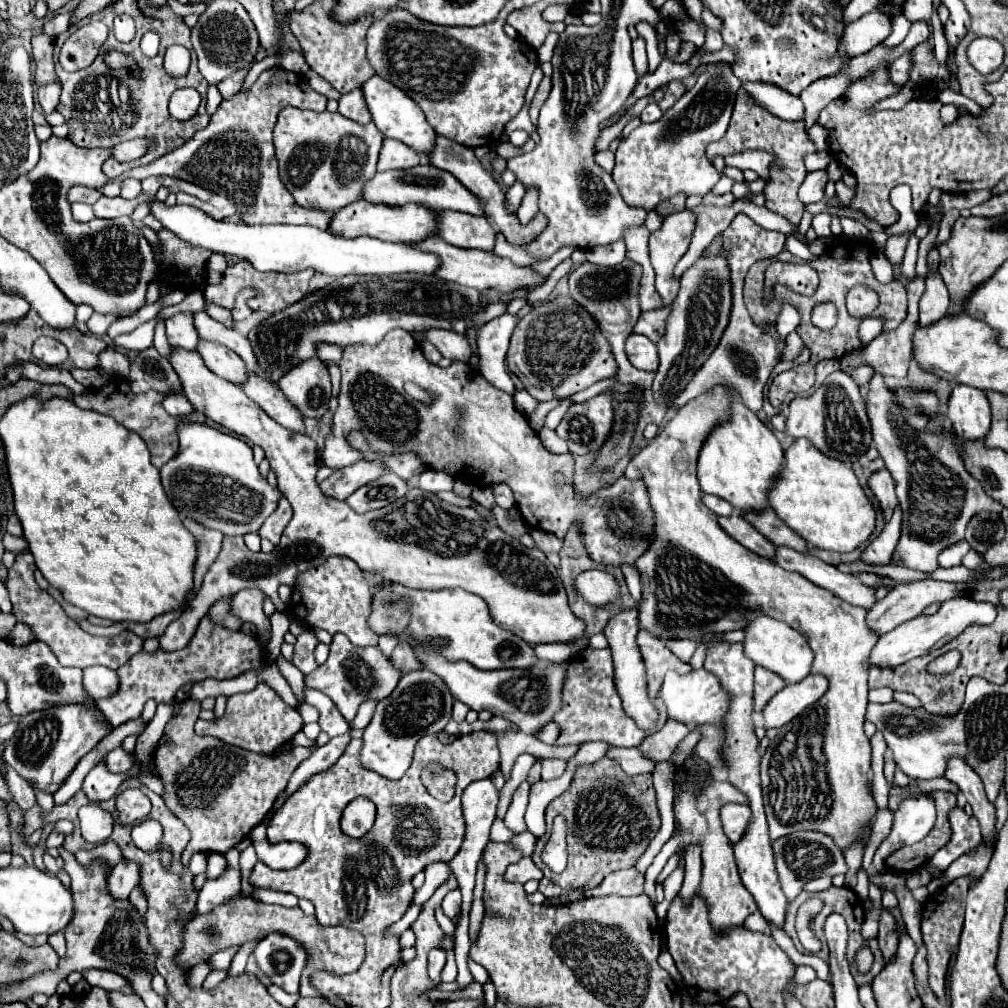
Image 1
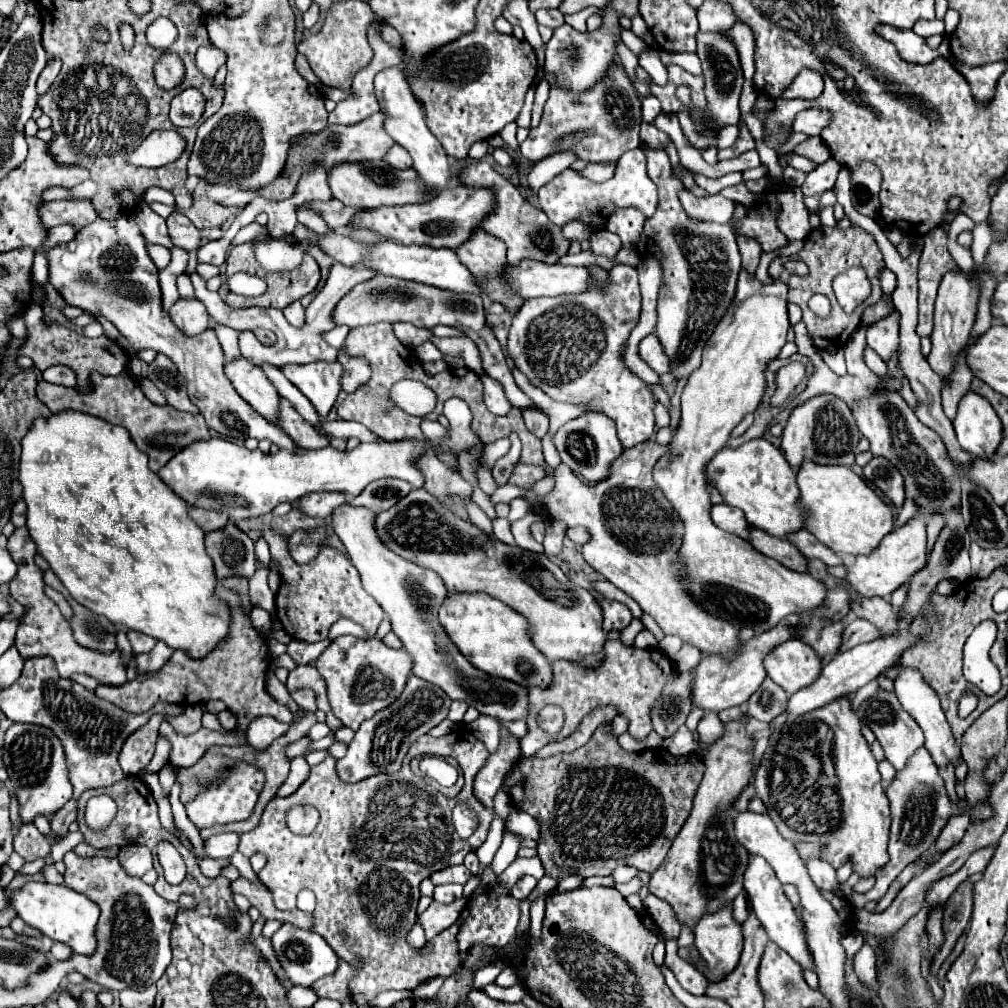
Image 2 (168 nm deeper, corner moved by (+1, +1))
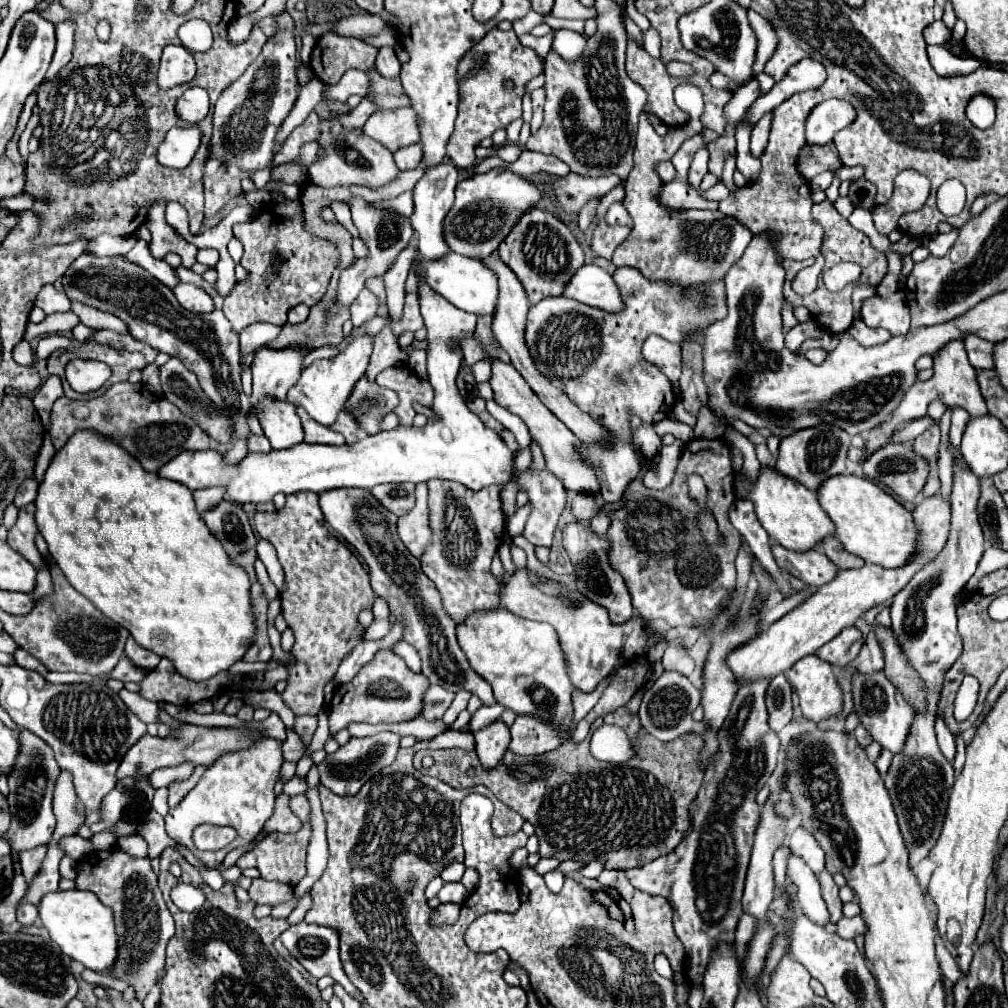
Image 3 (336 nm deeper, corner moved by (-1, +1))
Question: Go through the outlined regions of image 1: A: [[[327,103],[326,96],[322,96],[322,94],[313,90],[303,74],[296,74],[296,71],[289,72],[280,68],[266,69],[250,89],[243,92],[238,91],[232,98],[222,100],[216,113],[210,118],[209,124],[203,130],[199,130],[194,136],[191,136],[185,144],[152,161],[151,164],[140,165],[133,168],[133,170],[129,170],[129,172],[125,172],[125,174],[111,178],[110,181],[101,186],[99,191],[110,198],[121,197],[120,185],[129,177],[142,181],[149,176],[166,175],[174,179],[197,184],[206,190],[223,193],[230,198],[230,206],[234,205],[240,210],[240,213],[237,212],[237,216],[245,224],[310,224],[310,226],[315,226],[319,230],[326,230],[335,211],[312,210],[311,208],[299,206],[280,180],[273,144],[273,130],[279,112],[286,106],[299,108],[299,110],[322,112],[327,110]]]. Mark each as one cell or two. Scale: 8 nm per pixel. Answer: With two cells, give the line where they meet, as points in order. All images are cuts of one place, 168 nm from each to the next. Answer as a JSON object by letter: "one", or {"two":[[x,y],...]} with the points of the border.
{"A":"one"}

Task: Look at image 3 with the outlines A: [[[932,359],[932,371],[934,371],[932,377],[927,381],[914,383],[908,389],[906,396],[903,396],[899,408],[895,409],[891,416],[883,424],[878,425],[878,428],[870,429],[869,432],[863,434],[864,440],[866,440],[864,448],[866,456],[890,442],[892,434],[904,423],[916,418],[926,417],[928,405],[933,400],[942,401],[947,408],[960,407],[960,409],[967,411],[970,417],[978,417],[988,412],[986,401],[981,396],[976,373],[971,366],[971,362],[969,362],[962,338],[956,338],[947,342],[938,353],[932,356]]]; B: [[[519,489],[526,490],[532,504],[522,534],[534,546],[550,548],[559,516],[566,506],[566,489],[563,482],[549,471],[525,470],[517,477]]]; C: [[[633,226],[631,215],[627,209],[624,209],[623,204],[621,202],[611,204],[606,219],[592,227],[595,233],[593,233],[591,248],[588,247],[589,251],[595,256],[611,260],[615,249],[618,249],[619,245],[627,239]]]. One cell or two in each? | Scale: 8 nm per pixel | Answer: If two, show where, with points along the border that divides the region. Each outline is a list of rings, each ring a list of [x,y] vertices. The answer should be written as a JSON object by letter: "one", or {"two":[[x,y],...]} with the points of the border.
{"A":"one","B":"one","C":{"two":[[604,219],[608,224],[623,224],[630,228]]}}

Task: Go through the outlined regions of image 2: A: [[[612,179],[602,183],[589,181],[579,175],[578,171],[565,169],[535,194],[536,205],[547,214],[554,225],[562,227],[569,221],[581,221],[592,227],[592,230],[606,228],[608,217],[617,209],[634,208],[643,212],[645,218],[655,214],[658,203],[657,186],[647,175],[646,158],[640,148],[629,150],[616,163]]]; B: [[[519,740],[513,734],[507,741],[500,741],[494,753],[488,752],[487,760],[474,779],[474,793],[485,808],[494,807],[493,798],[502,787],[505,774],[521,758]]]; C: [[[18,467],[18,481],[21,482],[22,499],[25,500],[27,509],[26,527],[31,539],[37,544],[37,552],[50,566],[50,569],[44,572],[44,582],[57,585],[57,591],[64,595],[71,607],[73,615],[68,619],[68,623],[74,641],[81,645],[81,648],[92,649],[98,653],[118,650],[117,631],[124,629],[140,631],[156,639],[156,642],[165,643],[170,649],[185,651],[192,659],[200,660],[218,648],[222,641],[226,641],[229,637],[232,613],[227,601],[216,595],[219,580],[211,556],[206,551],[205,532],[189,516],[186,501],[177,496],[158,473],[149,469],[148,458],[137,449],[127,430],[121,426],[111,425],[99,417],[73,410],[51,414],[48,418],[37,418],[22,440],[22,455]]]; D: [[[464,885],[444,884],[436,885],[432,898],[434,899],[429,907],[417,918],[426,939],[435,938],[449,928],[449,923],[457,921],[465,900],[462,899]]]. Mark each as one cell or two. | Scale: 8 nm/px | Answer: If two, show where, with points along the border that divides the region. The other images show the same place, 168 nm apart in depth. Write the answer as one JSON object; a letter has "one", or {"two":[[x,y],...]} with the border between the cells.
{"A":"one","B":"one","C":{"two":[[50,567],[74,600],[77,600],[94,612],[103,614],[120,629]]},"D":{"two":[[461,899],[456,899],[449,903],[434,900]]}}

